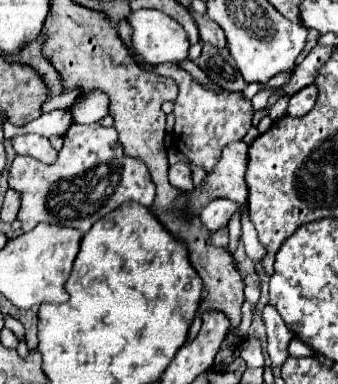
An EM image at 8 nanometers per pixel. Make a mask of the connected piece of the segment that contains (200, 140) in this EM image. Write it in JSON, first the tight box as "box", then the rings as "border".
{"box":[133,54,253,172],"border":[[[133,54],[135,62],[147,70],[153,70],[159,76],[167,76],[173,78],[175,84],[179,86],[179,94],[175,98],[175,106],[173,106],[173,116],[175,124],[173,136],[175,146],[181,150],[193,164],[201,166],[205,172],[209,172],[215,162],[221,156],[221,150],[235,140],[243,140],[243,136],[247,134],[247,130],[251,128],[251,118],[253,118],[253,108],[251,102],[243,98],[243,94],[233,94],[233,92],[215,92],[215,90],[207,90],[205,86],[201,86],[197,80],[193,80],[193,76],[189,72],[185,72],[181,66],[175,64],[161,64],[161,66],[147,66],[143,64],[143,60]]]}

